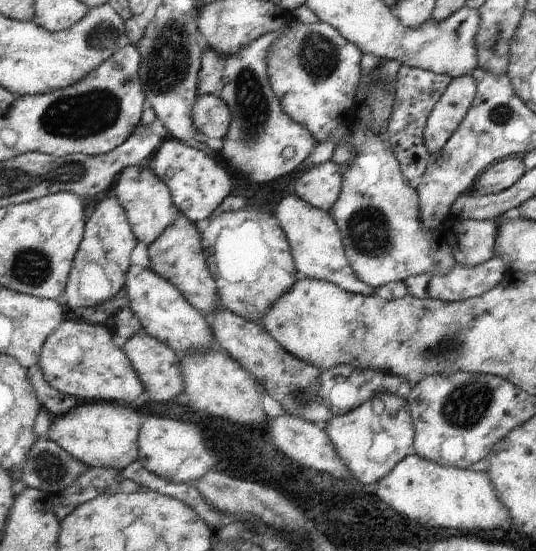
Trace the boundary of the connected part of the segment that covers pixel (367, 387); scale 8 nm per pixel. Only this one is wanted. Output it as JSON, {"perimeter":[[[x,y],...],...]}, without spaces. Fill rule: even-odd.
{"perimeter":[[[337,365],[332,369],[319,370],[319,373],[318,383],[320,383],[320,389],[318,389],[318,396],[334,416],[346,415],[346,413],[354,411],[366,401],[378,397],[380,393],[397,395],[407,400],[412,391],[410,383],[407,379],[402,379],[402,376],[390,375],[390,373],[374,371],[374,369],[359,370],[350,367],[350,365]]]}

